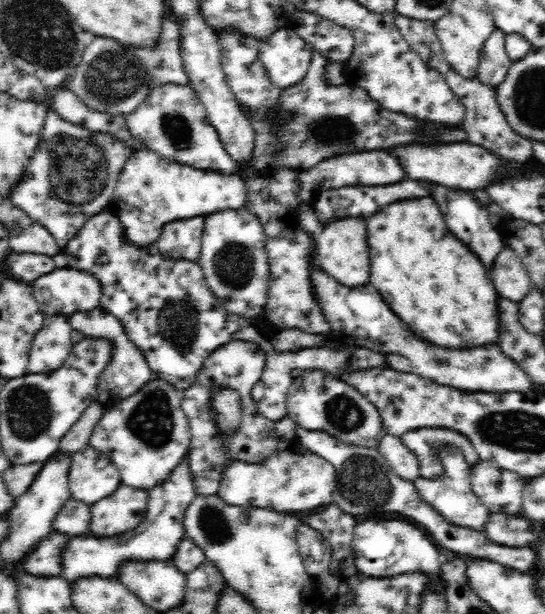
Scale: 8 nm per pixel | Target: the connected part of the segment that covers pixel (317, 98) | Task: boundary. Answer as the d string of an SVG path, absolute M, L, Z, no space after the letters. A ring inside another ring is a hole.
M314 51L308 74L299 83L281 89L278 102L266 116L240 104L255 133L251 161L248 163L252 173L269 178L276 169L306 170L335 156L382 150L408 142L430 144L430 140L418 136L418 119L384 108L363 88L346 84L326 85L324 74L329 62Z

